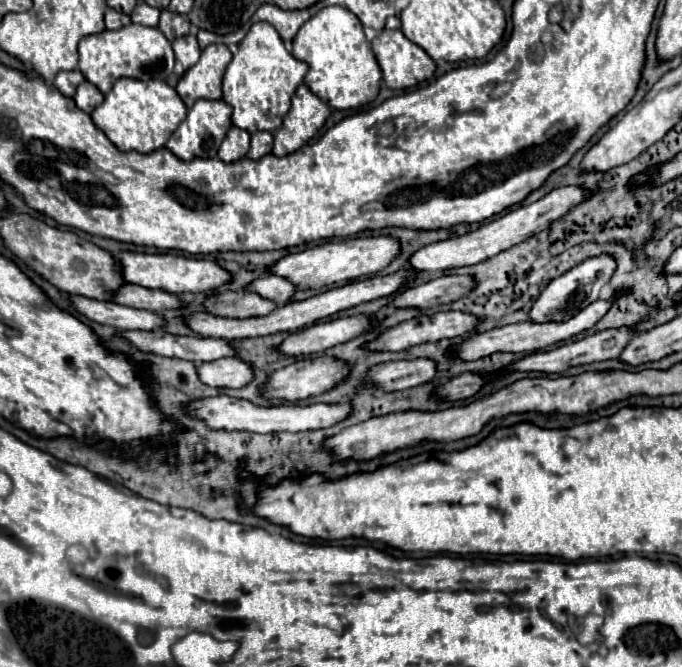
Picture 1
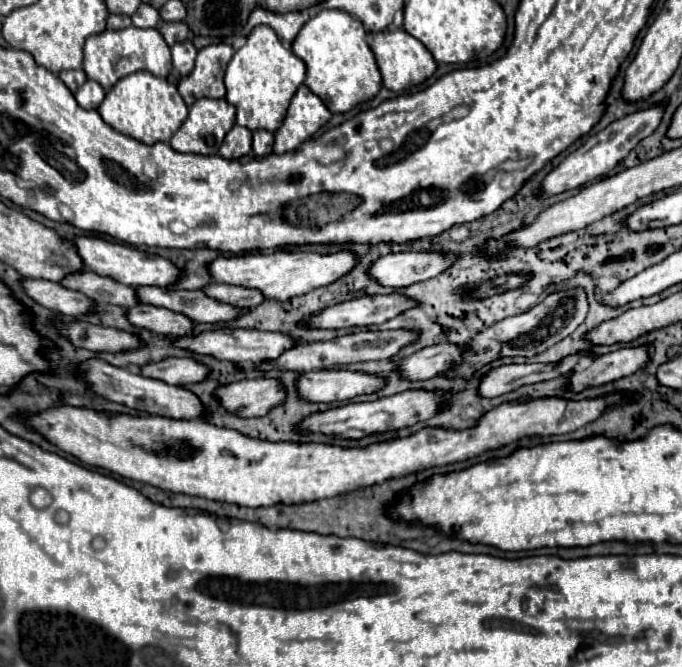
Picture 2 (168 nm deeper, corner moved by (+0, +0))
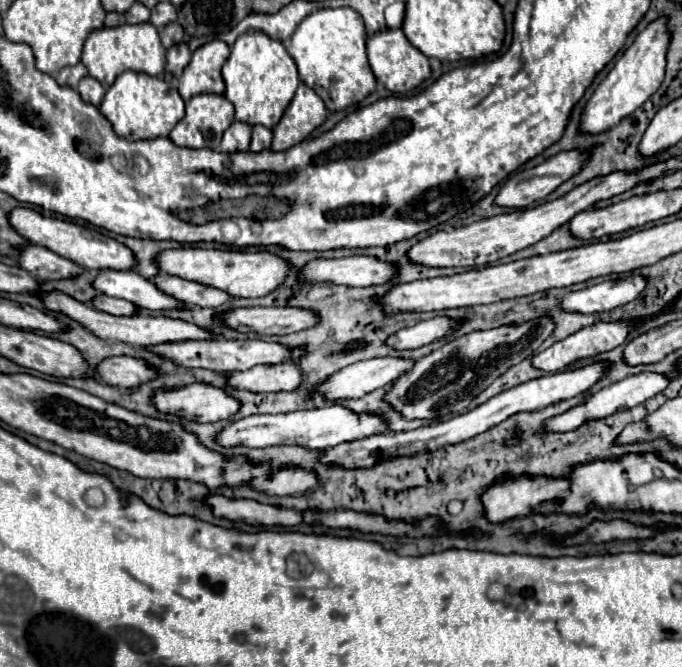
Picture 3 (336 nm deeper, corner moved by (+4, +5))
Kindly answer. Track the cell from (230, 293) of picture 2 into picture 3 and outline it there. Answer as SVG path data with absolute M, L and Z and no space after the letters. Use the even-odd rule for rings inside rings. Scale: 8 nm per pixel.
M158 275L154 277L156 285L160 285L160 289L164 289L164 293L188 303L190 307L198 305L198 307L220 307L222 303L226 303L228 299L232 299L226 291L198 283L198 281L188 281L182 277L174 277L174 275Z

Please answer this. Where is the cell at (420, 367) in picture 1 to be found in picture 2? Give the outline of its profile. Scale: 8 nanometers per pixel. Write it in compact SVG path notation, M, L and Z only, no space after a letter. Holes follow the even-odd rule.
M312 370L296 378L298 398L306 402L338 402L376 392L384 382L378 376L348 370Z

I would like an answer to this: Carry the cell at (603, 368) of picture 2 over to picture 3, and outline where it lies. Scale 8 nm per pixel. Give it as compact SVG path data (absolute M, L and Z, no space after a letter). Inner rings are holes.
M594 361L590 365L584 365L580 369L572 369L572 371L558 371L528 383L522 383L518 387L512 387L492 399L488 399L484 405L478 405L476 409L456 415L448 421L438 421L414 431L406 431L406 433L388 433L388 435L380 435L380 437L368 437L364 441L350 441L344 445L336 445L332 449L326 449L326 453L322 455L322 461L326 463L340 463L344 467L370 467L372 463L376 463L382 457L394 457L394 455L410 455L410 453L420 453L420 451L434 451L438 447L456 443L456 441L464 441L470 439L494 425L498 425L500 421L504 421L506 417L518 413L518 411L538 411L544 409L546 405L552 405L556 401L564 401L570 397L576 397L580 393L586 393L588 389L592 389L604 375L606 369L610 367L610 361Z

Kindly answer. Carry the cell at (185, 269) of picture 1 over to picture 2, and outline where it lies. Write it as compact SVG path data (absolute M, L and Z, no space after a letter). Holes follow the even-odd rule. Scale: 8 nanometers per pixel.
M70 236L70 242L76 246L76 252L80 254L84 266L88 266L88 270L100 274L100 276L110 276L120 284L126 286L160 286L166 288L170 284L174 284L180 276L180 270L166 258L148 254L148 252L140 252L132 246L124 246L124 244L116 244L98 236Z

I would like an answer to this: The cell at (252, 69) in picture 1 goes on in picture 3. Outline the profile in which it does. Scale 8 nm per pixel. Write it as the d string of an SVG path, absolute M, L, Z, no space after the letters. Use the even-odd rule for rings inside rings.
M262 31L244 33L236 39L228 61L222 67L222 77L226 83L224 97L234 105L236 119L248 125L260 123L268 129L272 129L280 121L288 101L292 101L300 83L296 63L288 55L284 45Z

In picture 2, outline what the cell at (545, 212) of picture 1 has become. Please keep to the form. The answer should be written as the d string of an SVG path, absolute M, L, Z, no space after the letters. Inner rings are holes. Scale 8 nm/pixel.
M398 252L380 256L368 268L368 276L386 288L404 288L452 266L454 256L442 252Z

